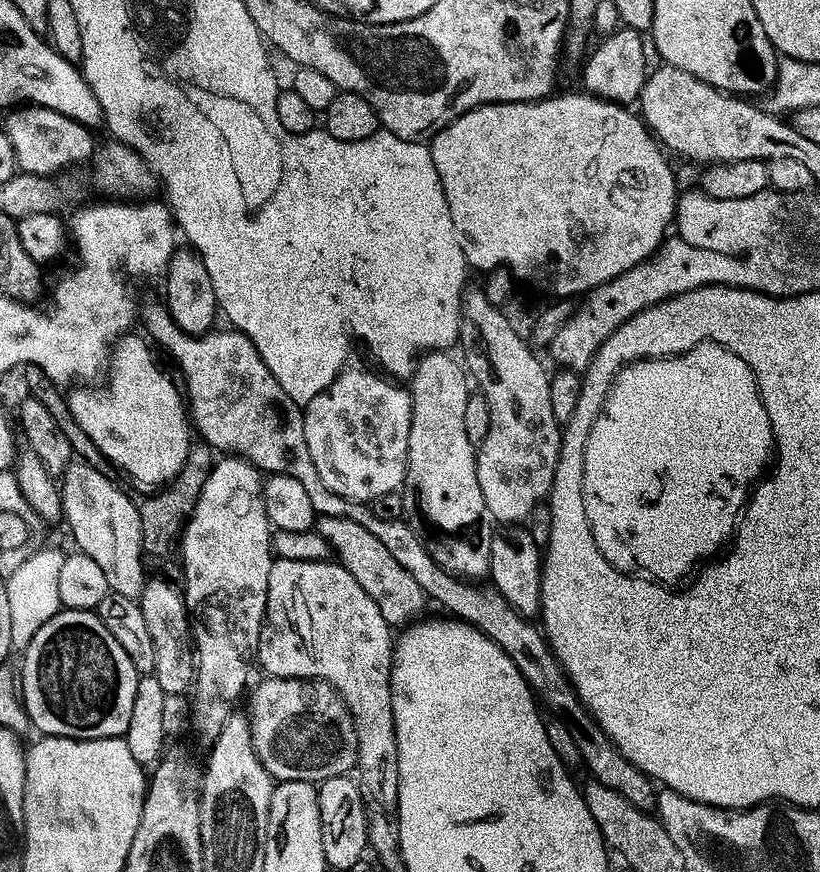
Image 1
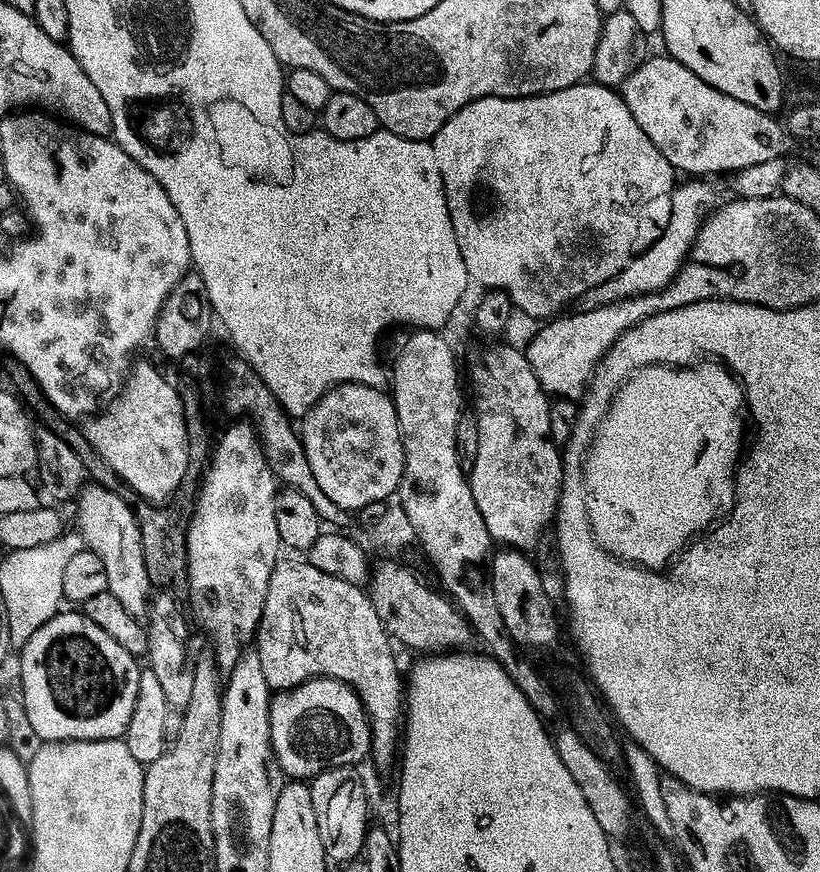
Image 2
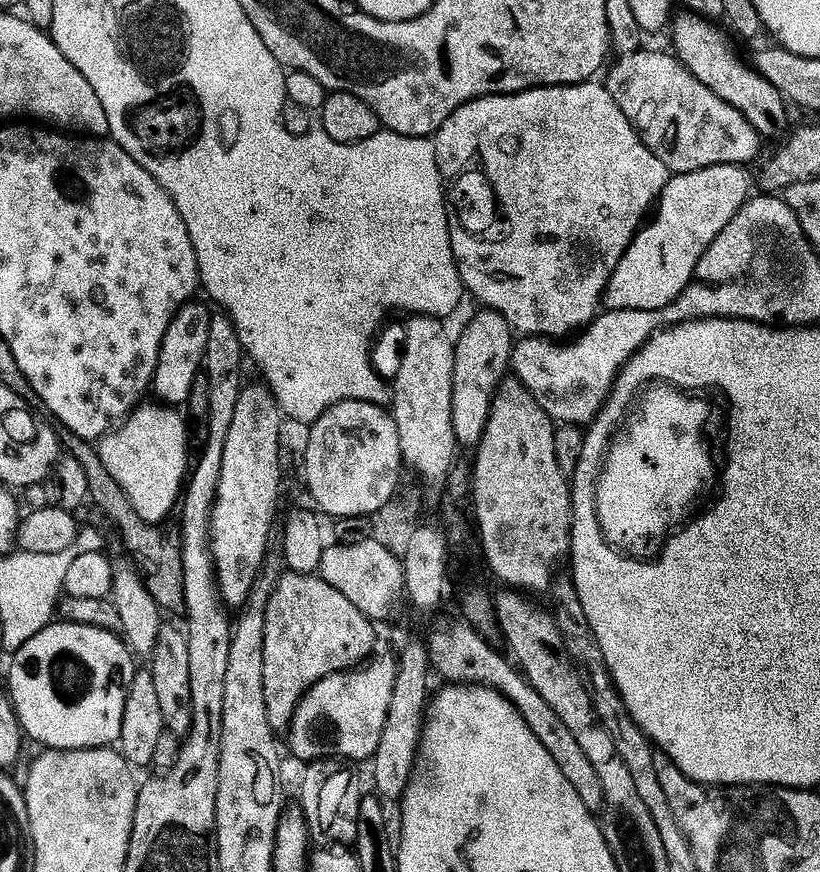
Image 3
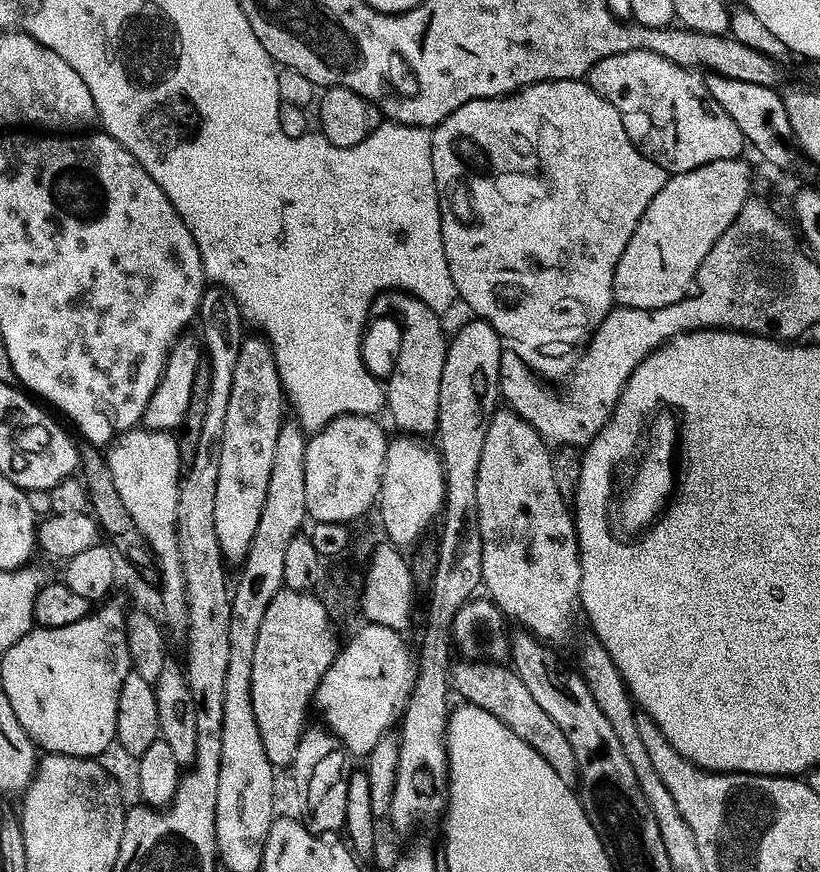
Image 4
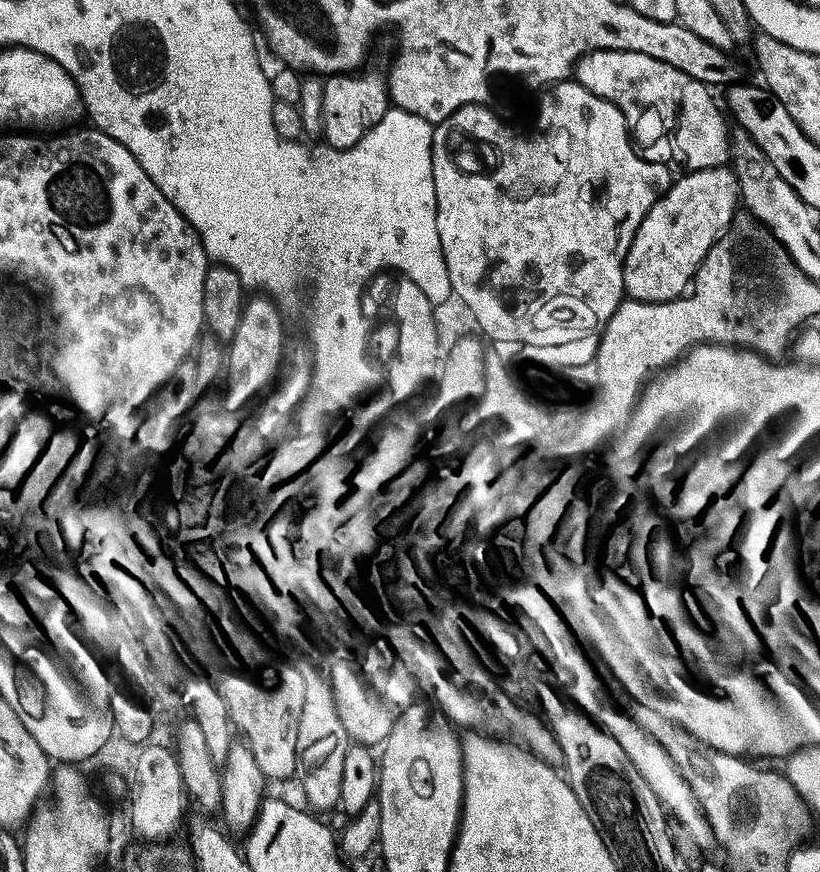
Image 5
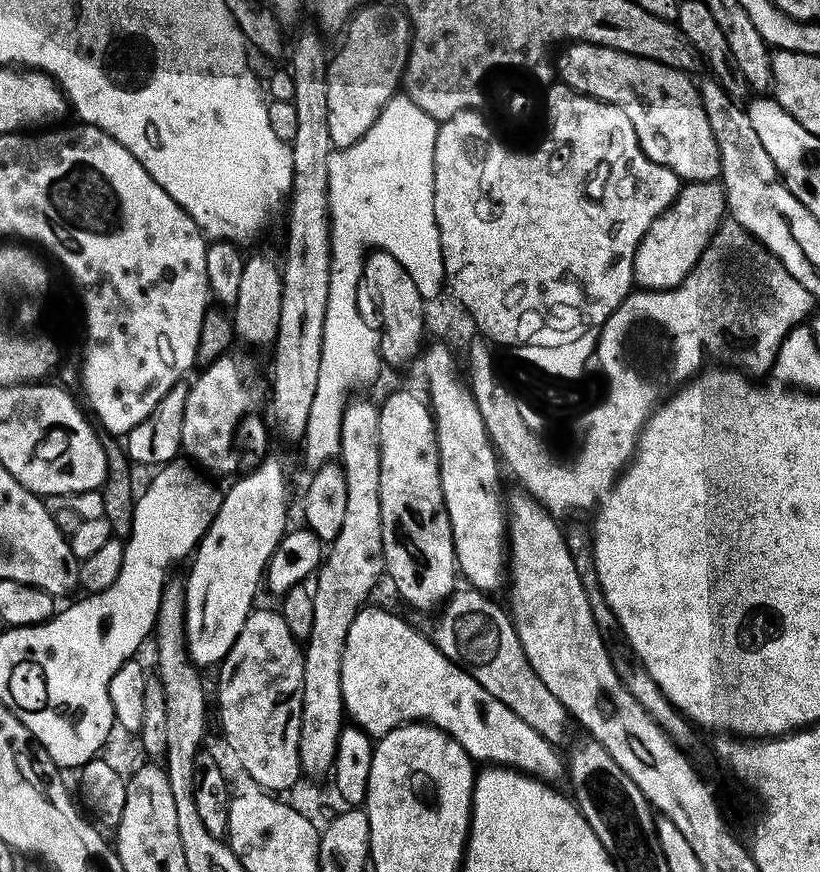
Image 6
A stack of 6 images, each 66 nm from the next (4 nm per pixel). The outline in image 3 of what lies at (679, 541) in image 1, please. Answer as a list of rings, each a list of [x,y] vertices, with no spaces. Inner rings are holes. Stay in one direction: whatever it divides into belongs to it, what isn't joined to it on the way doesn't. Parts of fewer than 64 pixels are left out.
[[[667,382],[649,383],[639,393],[640,409],[623,421],[622,427],[611,439],[596,480],[596,518],[605,542],[621,552],[644,558],[659,549],[665,537],[689,519],[696,499],[711,484],[713,487],[718,468],[712,465],[712,452],[704,437],[708,404],[700,399],[704,398]]]

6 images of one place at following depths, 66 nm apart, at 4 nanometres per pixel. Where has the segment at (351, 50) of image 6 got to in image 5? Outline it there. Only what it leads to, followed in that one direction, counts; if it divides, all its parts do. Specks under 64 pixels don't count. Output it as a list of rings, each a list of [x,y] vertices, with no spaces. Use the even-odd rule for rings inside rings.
[[[357,71],[355,74],[330,76],[324,80],[322,90],[322,137],[329,148],[349,148],[362,138],[388,112],[390,97],[388,86],[383,75],[376,72]]]

